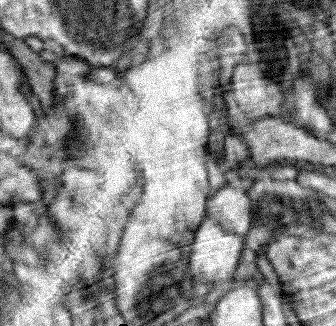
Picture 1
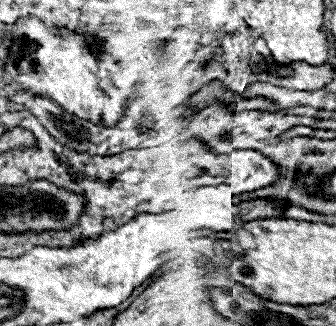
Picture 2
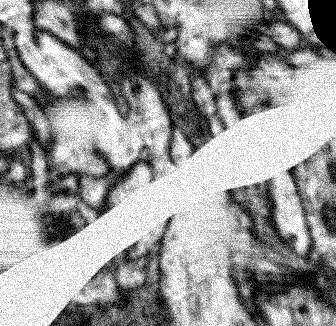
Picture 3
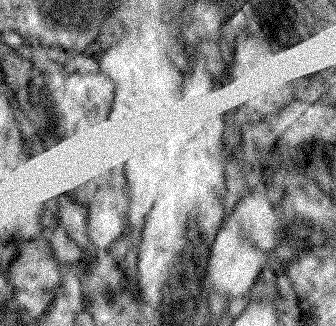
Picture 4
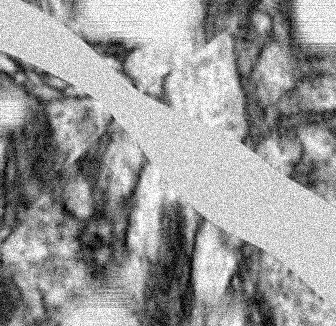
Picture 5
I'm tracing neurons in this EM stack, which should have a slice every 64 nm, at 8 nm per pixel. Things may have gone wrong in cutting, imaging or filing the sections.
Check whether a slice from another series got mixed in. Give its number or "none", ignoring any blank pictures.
2

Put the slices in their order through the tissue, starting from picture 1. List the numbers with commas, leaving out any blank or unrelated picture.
1, 4, 5, 3

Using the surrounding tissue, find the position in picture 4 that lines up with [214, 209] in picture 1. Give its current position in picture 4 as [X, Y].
[233, 221]

